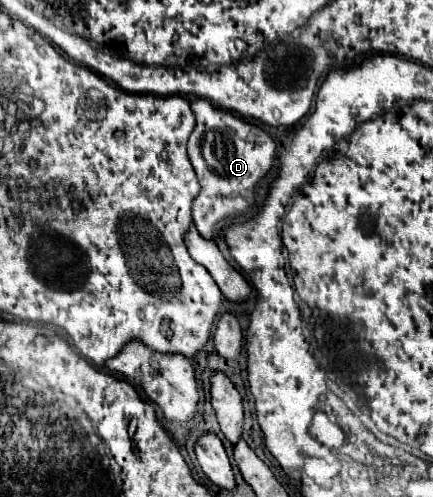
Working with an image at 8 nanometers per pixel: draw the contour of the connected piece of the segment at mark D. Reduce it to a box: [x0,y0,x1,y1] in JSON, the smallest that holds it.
[188,98,276,240]

